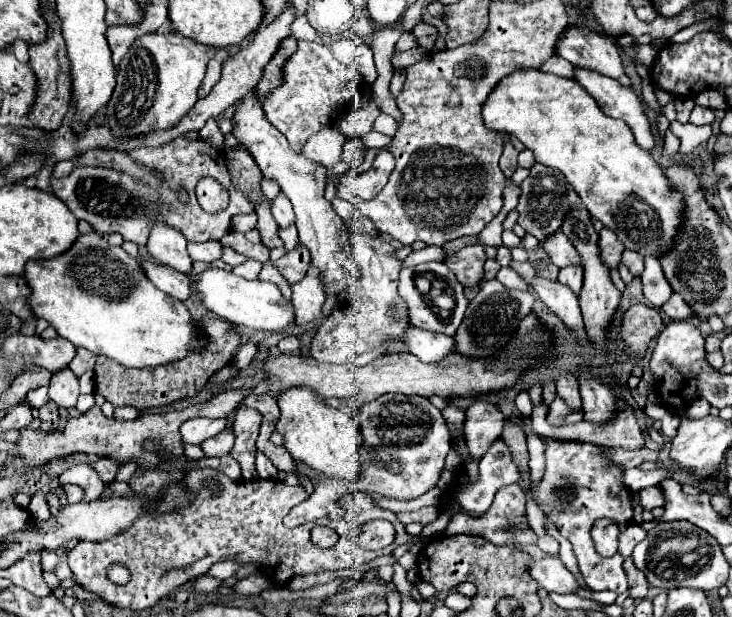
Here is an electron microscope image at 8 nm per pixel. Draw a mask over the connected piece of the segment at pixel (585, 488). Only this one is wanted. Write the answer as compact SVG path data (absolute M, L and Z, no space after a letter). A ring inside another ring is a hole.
M545 439L545 457L547 469L539 485L529 487L535 503L541 507L543 513L557 525L559 533L567 537L573 545L575 557L579 561L579 569L583 579L591 591L627 591L627 577L623 573L623 557L617 553L615 557L601 557L595 551L591 539L591 527L597 519L609 517L621 521L627 527L633 521L633 507L631 507L631 493L621 483L623 471L611 463L607 463L603 451L593 443L581 441L553 441Z

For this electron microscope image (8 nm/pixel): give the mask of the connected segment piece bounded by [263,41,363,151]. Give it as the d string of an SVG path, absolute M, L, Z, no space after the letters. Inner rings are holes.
M297 41L297 51L287 61L283 79L285 83L265 99L263 111L267 121L287 137L295 151L301 151L305 141L321 127L333 123L341 113L341 105L353 105L355 97L361 95L363 83L355 67L339 63L331 51L317 41Z

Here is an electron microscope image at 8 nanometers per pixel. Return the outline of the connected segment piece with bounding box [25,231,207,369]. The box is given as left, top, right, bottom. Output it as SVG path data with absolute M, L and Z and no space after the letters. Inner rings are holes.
M95 231L81 235L77 243L63 255L47 261L33 261L33 269L25 271L27 285L31 287L29 305L35 317L43 317L57 329L61 337L77 347L89 349L95 355L105 355L125 367L159 367L181 361L189 351L207 345L207 339L199 331L197 321L187 307L171 295L159 291L143 273L139 263L129 257L121 247L113 247L105 237Z

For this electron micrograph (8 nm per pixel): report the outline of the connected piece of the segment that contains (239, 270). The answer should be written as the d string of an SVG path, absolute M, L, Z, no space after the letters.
M249 259L249 261L245 261L243 265L235 267L235 269L233 269L233 275L237 275L237 277L243 277L243 279L255 279L255 277L259 275L261 267L263 267L263 265L261 265L259 261L253 261L253 259Z

